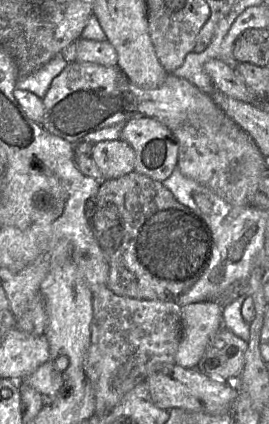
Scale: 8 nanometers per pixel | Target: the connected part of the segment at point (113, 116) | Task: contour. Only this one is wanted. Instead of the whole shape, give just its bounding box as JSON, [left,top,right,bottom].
[40,61,217,145]

